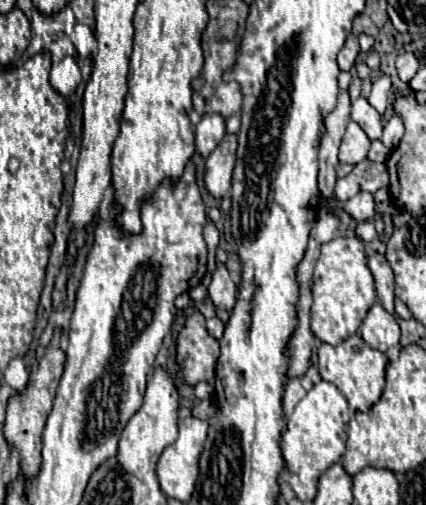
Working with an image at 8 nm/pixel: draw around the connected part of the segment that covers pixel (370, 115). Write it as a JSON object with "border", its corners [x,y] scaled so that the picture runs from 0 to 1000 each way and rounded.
{"border":[[[843,192],[838,200],[829,200],[829,208],[824,208],[824,236],[829,236],[833,244],[843,244],[843,251],[866,267],[871,279],[894,275],[894,263],[899,263],[894,232],[890,232],[890,224],[866,208],[862,196]]]}

